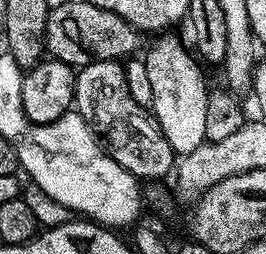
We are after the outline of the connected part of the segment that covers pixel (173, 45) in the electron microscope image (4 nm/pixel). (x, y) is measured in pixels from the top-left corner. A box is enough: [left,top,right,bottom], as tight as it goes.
[142,34,210,154]

